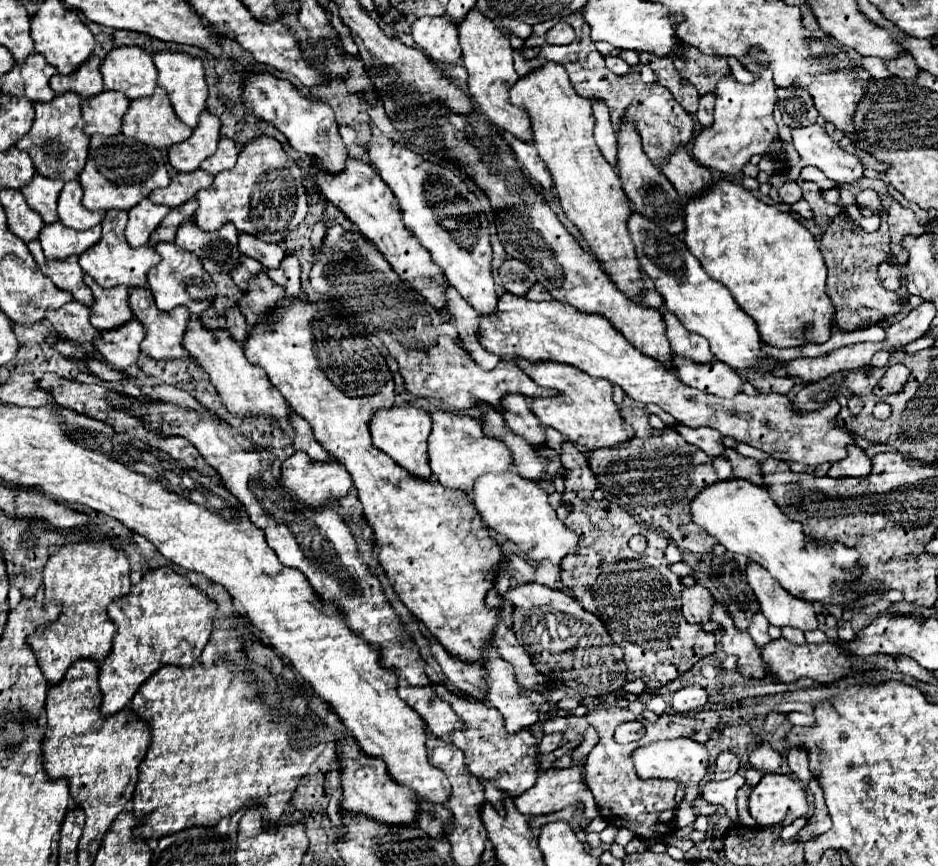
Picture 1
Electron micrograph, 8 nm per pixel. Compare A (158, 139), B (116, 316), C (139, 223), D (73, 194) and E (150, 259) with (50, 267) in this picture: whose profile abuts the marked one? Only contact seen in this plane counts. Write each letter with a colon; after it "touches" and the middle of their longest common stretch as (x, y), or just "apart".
A: apart
B: touches (90, 290)
C: apart
D: apart
E: touches (80, 265)

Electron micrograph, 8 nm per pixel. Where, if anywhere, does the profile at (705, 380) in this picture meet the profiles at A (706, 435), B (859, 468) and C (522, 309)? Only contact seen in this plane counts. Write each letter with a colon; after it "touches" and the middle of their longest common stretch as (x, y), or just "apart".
A: apart
B: apart
C: touches (700, 389)

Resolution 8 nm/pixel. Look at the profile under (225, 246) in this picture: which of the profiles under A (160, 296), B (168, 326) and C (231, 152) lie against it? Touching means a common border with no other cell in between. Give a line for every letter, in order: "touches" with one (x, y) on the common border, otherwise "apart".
A: touches (196, 256)
B: apart
C: apart

